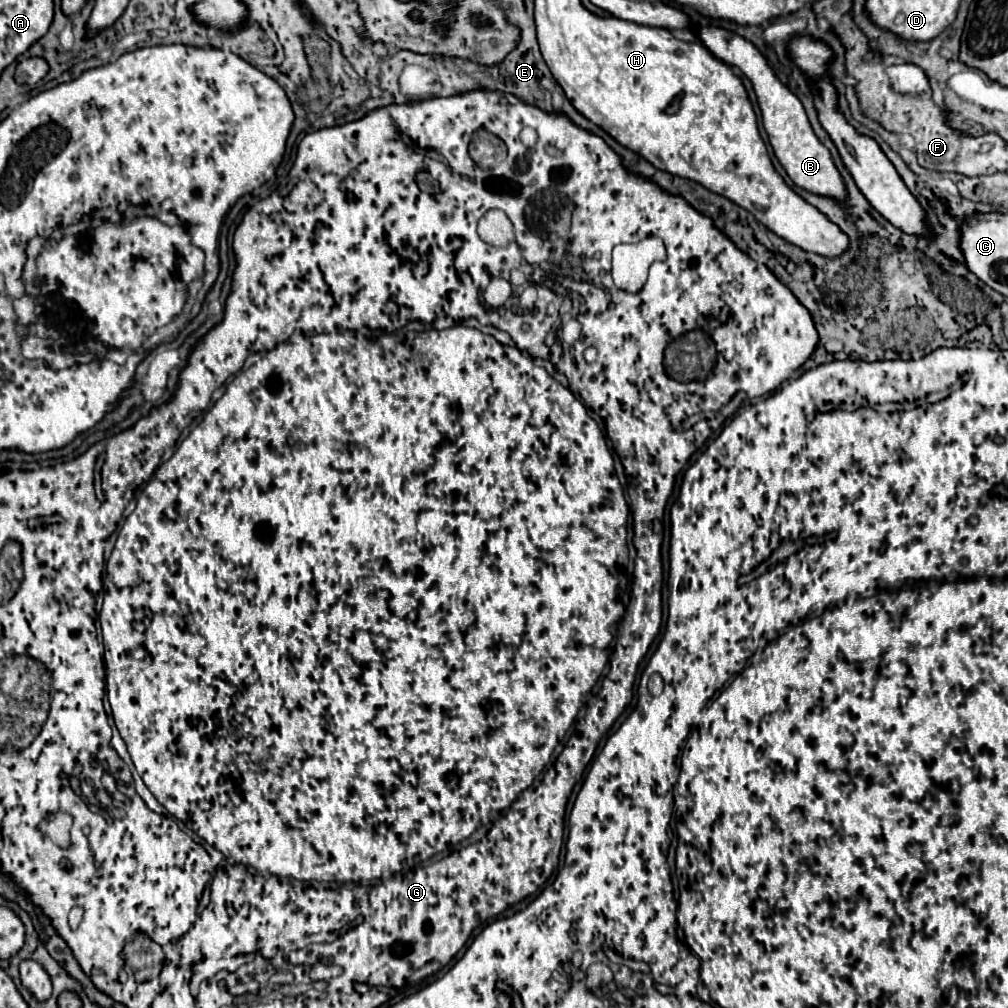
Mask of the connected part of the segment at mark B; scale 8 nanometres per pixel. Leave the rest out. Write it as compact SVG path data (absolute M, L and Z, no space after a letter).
M701 27L697 31L697 37L717 59L725 61L727 65L737 67L743 75L747 75L751 79L755 93L757 93L759 107L761 107L763 127L767 131L769 143L775 151L775 157L785 167L787 175L791 177L791 181L809 193L831 197L837 203L845 205L847 187L845 187L843 177L831 159L831 153L821 145L821 141L813 133L801 101L775 77L773 69L767 65L767 61L757 51L757 47L753 43L749 43L747 39L743 39L735 33L729 33L725 29L719 29L719 27Z

